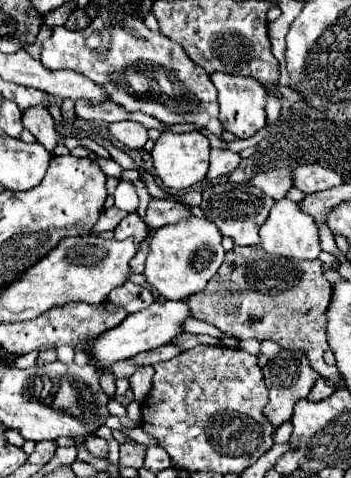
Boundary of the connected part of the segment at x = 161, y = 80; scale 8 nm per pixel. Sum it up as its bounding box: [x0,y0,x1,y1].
[41,18,223,138]

